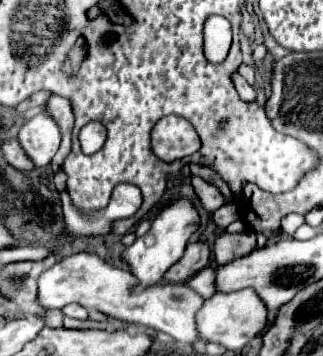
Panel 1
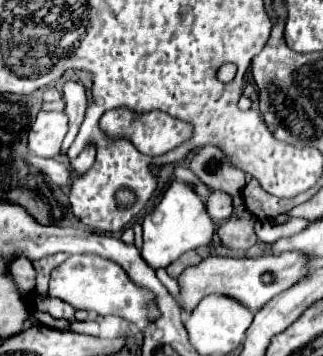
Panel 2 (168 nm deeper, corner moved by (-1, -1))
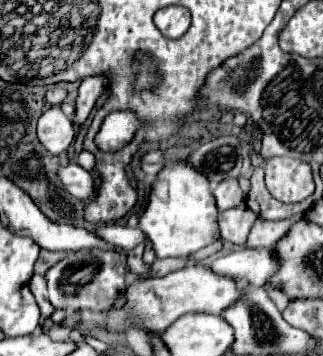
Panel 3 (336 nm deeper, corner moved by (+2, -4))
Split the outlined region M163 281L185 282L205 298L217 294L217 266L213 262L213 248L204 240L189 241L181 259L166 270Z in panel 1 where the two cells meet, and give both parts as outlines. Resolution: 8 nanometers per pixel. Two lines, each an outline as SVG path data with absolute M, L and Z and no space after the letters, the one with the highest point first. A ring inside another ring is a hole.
M189 241L181 259L166 270L163 281L186 282L213 263L213 248L206 241Z
M213 262L201 269L201 271L198 271L197 275L194 275L185 283L190 285L202 297L212 297L212 295L217 294L217 266Z

